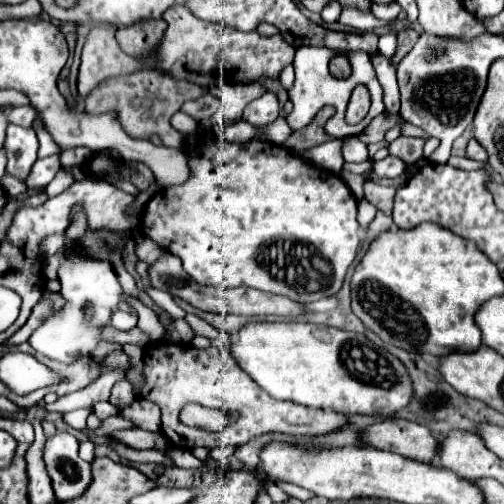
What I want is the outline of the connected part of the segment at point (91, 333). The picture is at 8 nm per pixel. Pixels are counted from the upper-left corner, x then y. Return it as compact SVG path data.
M72 253L72 257L64 259L64 265L58 273L60 279L60 295L64 297L64 305L54 309L42 325L28 337L28 343L34 351L44 357L60 363L76 363L84 355L92 355L92 351L102 341L102 329L110 323L112 315L126 297L134 297L122 289L112 265L104 261L94 261Z

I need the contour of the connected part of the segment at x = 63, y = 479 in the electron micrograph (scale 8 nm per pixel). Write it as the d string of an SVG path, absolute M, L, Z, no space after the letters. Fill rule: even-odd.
M54 431L44 443L44 465L58 501L70 501L90 483L90 463L78 457L78 439L70 431Z

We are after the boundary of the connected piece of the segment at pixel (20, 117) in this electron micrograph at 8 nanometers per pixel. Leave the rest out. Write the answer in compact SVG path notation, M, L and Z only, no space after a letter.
M22 105L22 107L4 107L4 115L8 117L10 123L16 123L16 125L26 125L30 127L36 113L34 109L30 109L30 105Z

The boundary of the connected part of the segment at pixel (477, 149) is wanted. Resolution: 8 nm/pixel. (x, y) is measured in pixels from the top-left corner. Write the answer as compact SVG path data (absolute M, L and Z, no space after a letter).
M472 137L470 141L468 141L468 147L466 147L466 155L470 157L470 159L476 159L476 161L486 161L488 159L488 153L486 153L486 149Z

